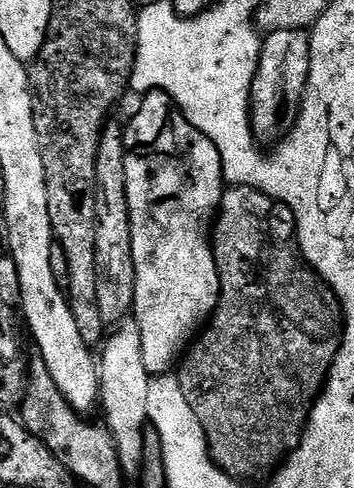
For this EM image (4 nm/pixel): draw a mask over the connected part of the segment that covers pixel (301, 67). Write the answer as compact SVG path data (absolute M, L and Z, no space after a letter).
M270 30L263 35L258 68L248 101L252 134L257 143L279 144L294 128L310 76L311 43L308 30Z

